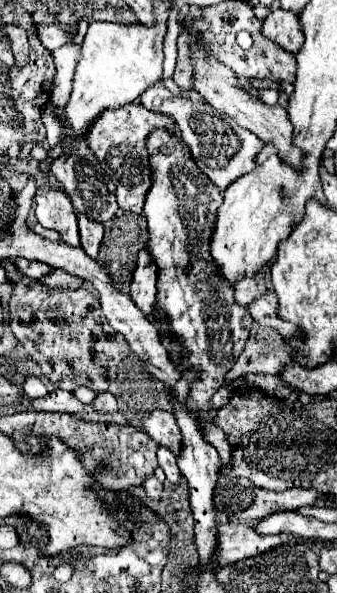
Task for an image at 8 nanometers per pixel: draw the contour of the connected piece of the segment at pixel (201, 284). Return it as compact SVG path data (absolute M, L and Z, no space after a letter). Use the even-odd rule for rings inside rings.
M152 130L146 148L150 154L150 170L152 170L152 186L144 202L144 216L148 220L148 232L150 232L148 250L158 264L158 296L156 296L158 308L170 318L170 332L176 338L176 340L164 340L164 346L168 348L174 362L178 362L180 354L186 352L190 356L190 366L202 372L202 380L194 384L188 394L188 408L200 412L198 416L202 420L206 440L218 450L222 464L230 464L232 460L230 444L222 434L222 430L214 426L212 422L214 414L206 414L206 412L210 412L210 398L220 388L224 374L234 366L236 358L244 350L254 320L250 318L250 312L246 308L238 308L238 304L234 302L234 288L230 288L218 278L216 266L208 252L208 242L214 232L214 216L218 206L222 204L222 192L210 182L210 178L206 178L206 174L202 174L202 170L198 170L198 166L194 166L194 158L190 158L190 148L182 142L178 132L170 134L168 130ZM188 262L192 266L190 276L186 276Z

